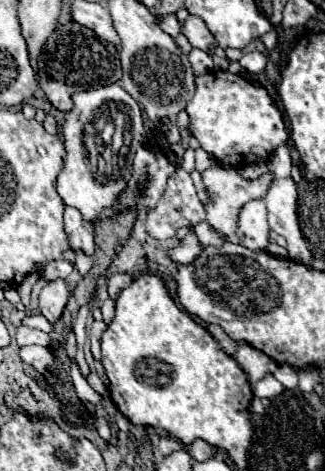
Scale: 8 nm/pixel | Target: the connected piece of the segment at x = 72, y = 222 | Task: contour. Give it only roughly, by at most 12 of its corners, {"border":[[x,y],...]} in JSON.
{"border":[[65,207],[69,245],[93,255],[93,231],[75,207]]}

